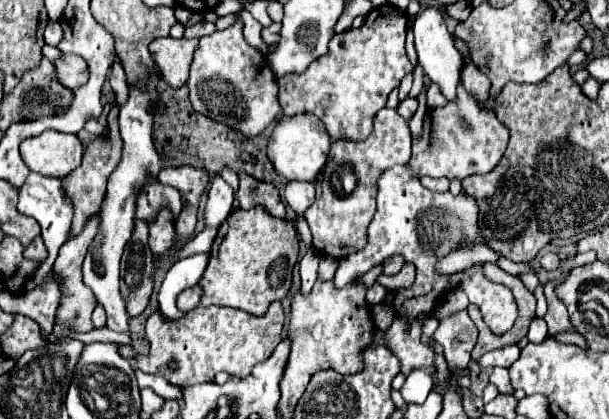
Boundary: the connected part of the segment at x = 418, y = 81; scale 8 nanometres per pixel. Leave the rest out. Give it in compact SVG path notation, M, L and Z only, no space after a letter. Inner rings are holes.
M418 63L417 66L415 67L414 71L413 71L413 85L411 88L411 91L409 92L408 97L409 98L416 98L417 95L419 95L419 93L421 92L421 90L423 89L423 70L421 65ZM415 69L417 69L417 75L415 75Z

